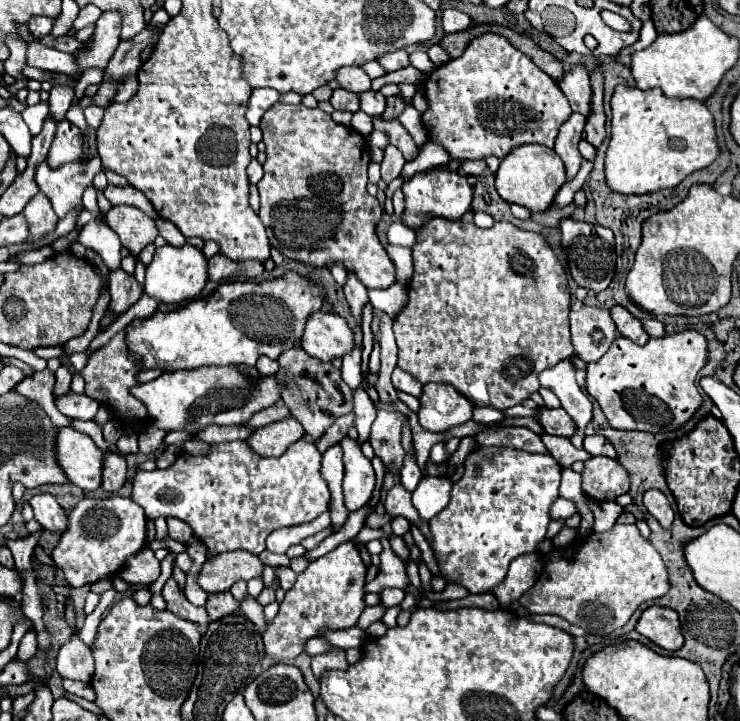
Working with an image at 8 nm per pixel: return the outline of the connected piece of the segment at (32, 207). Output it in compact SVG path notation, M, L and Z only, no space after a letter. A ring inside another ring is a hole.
M38 192L22 210L22 216L28 222L28 230L30 236L26 238L28 244L38 244L42 242L48 234L54 232L56 224L58 224L58 216L52 208L52 202L46 198L44 192Z

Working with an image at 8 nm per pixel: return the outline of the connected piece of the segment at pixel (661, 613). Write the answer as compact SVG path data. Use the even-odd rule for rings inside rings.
M648 606L636 624L636 632L650 638L656 646L672 652L684 644L678 614L670 608Z

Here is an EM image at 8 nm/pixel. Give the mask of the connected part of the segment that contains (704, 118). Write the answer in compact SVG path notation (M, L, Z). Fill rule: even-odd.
M616 86L612 96L612 134L604 158L606 184L618 194L648 194L664 188L676 188L688 174L706 168L718 156L714 118L698 100L672 100L660 88L638 90L630 86Z

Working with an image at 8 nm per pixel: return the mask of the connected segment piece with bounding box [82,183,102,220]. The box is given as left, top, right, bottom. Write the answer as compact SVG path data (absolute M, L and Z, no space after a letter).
M93 183L90 184L90 188L84 192L84 208L88 208L88 212L92 210L98 218L96 220L102 220L102 212L100 212L100 208L98 208L98 202L96 202L96 190L94 190Z

